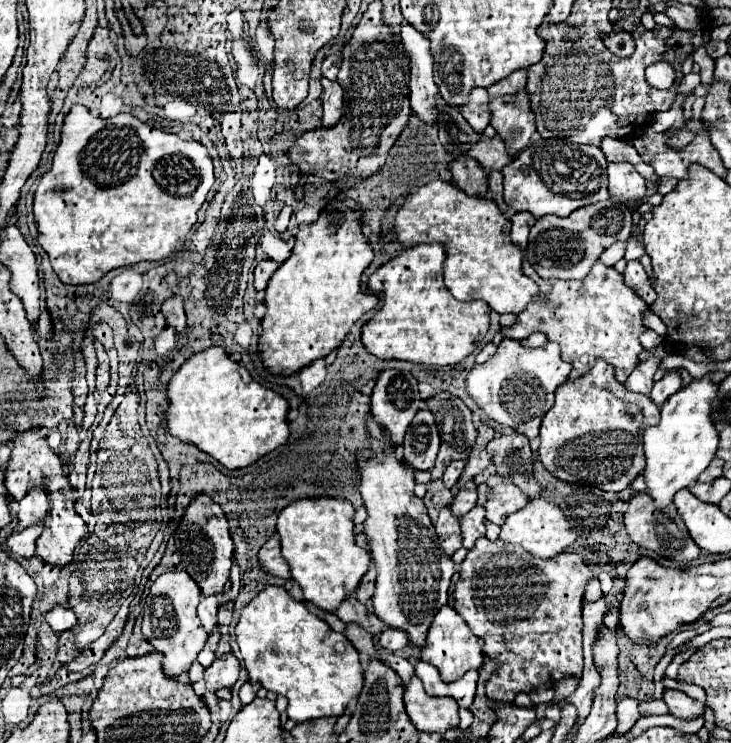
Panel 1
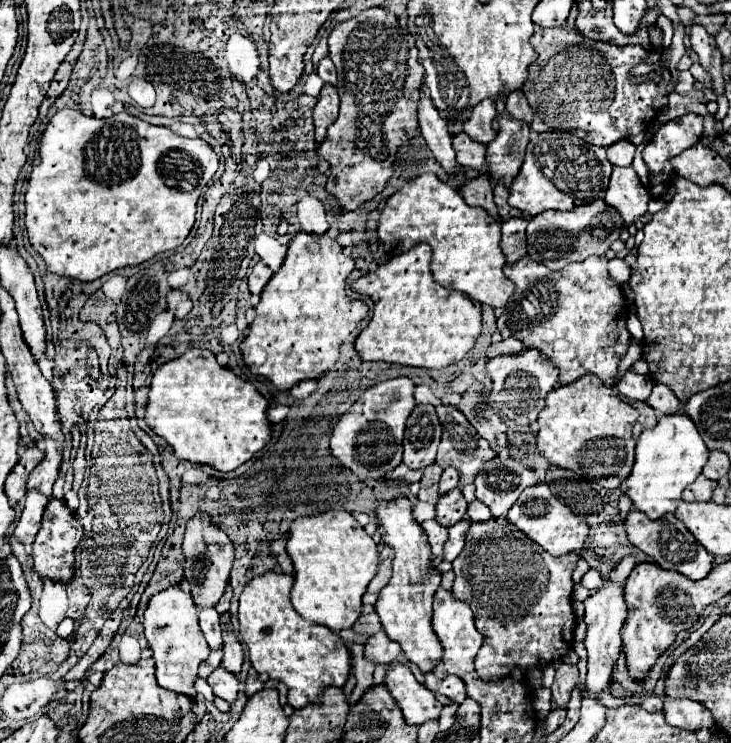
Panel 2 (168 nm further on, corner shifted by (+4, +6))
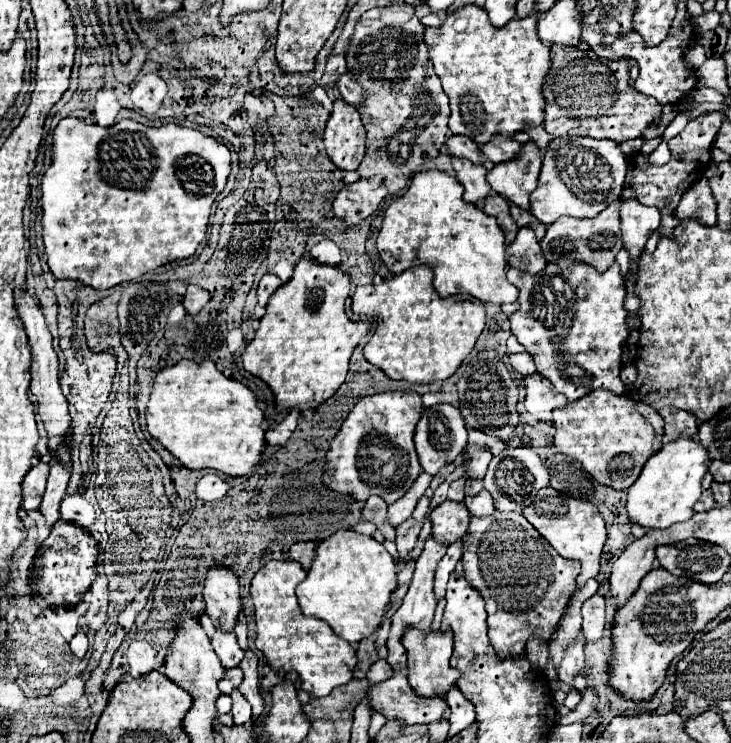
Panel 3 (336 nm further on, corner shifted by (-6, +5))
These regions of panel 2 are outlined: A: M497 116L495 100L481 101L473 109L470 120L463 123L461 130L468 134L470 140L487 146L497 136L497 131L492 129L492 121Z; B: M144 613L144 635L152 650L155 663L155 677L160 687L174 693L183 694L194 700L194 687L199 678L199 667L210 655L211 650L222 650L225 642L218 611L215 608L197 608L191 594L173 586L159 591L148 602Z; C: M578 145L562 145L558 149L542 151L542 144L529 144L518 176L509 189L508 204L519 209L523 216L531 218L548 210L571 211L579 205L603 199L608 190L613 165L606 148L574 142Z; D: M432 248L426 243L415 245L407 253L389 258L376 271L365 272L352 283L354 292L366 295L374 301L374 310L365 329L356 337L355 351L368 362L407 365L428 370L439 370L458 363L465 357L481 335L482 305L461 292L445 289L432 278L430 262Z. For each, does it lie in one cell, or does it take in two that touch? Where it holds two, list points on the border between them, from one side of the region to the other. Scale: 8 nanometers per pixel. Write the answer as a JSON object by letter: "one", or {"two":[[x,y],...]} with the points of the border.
{"A":"one","B":{"two":[[198,609],[196,614],[199,628],[210,650]]},"C":"one","D":"one"}

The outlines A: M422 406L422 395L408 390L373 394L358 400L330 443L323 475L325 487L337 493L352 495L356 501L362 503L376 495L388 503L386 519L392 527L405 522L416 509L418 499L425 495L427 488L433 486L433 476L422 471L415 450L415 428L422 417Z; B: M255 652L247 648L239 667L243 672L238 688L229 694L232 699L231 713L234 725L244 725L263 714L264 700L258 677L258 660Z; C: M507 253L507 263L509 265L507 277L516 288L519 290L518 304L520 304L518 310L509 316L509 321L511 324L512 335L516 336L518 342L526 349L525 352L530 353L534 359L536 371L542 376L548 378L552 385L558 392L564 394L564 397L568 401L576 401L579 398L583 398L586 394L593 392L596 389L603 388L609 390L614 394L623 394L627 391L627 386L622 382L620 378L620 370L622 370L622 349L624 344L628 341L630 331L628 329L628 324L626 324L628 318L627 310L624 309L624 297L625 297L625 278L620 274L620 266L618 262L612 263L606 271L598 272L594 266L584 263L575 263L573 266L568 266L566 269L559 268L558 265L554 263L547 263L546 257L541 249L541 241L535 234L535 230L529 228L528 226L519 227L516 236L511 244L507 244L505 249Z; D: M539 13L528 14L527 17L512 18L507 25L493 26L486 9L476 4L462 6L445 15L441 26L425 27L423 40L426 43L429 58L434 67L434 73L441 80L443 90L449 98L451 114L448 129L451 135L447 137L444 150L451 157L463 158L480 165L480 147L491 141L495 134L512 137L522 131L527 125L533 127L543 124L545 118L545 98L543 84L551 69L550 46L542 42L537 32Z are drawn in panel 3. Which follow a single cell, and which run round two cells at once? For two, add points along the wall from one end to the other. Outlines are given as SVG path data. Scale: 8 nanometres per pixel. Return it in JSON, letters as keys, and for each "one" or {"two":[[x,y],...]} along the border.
{"A":{"two":[[422,472],[401,496],[388,504]]},"B":{"two":[[238,688],[251,708],[253,719]]},"C":{"two":[[547,263],[537,273],[530,273],[513,266],[509,267]]},"D":{"two":[[452,134],[467,136],[479,147]]}}

